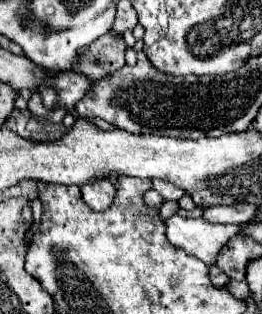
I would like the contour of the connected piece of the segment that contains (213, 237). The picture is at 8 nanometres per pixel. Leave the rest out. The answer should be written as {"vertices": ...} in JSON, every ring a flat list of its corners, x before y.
{"vertices":[[173,215,165,221,167,239,179,245,187,255,193,255,207,265,215,263,221,247,239,233,239,225,217,225,205,219,183,219]]}

